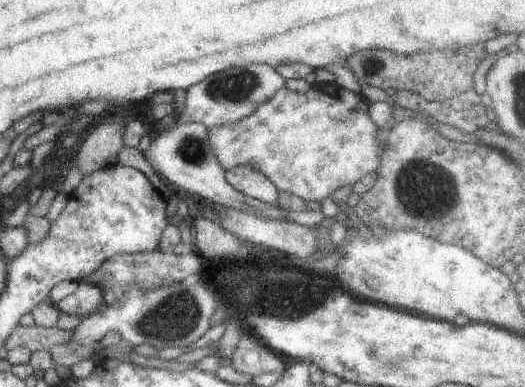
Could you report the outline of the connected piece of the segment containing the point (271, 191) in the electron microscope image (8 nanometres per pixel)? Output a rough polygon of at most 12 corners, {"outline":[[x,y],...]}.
{"outline":[[239,165],[224,172],[237,192],[276,206],[278,190],[258,172]]}

